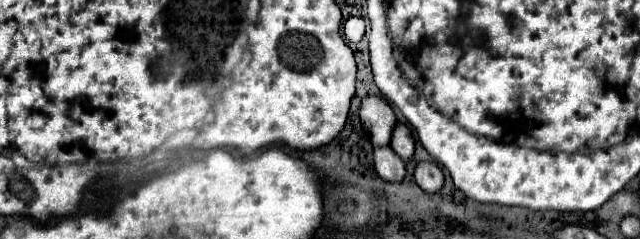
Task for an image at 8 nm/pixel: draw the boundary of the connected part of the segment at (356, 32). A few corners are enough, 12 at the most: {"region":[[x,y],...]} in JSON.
{"region":[[349,17],[343,33],[351,43],[359,43],[365,35],[365,21]]}

